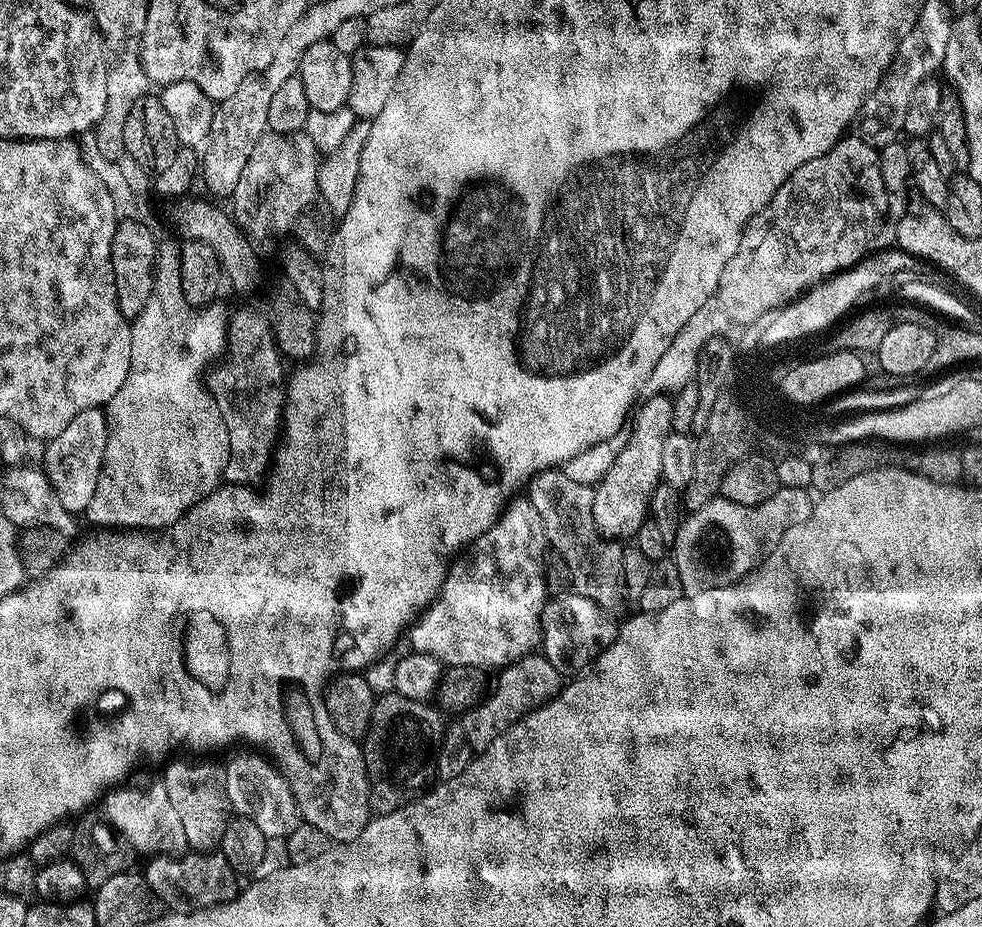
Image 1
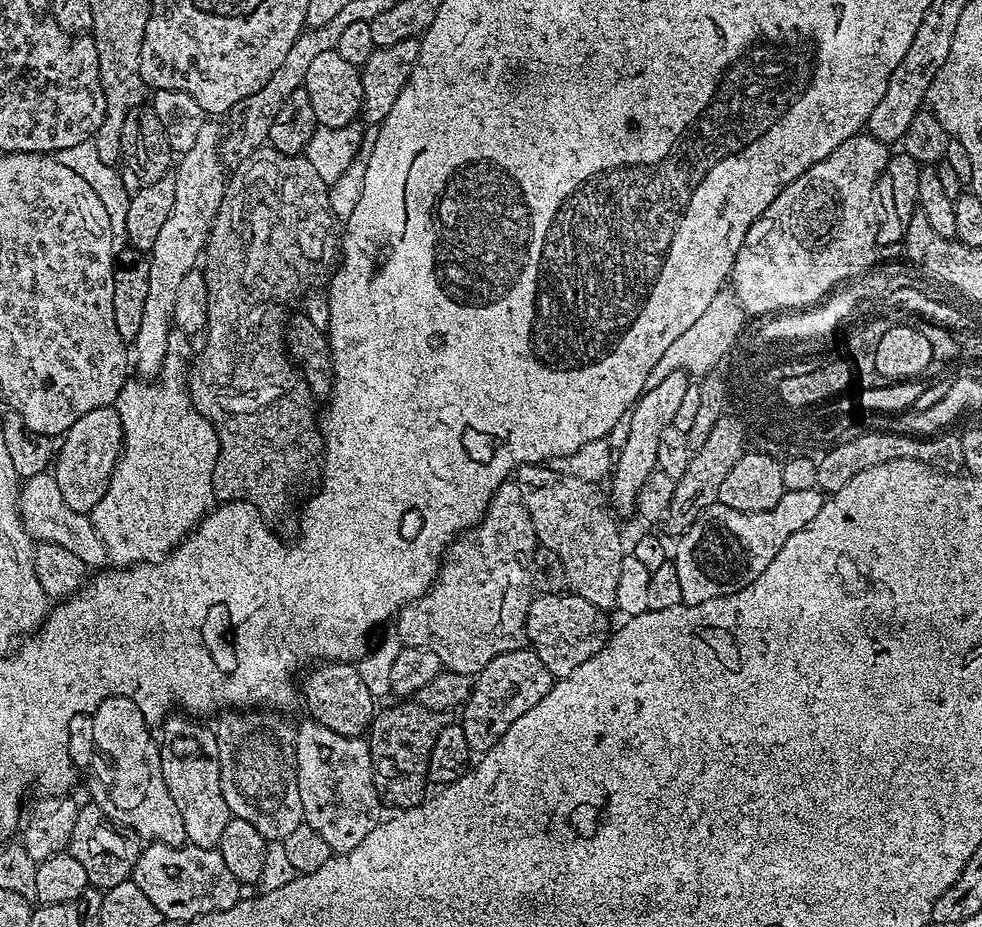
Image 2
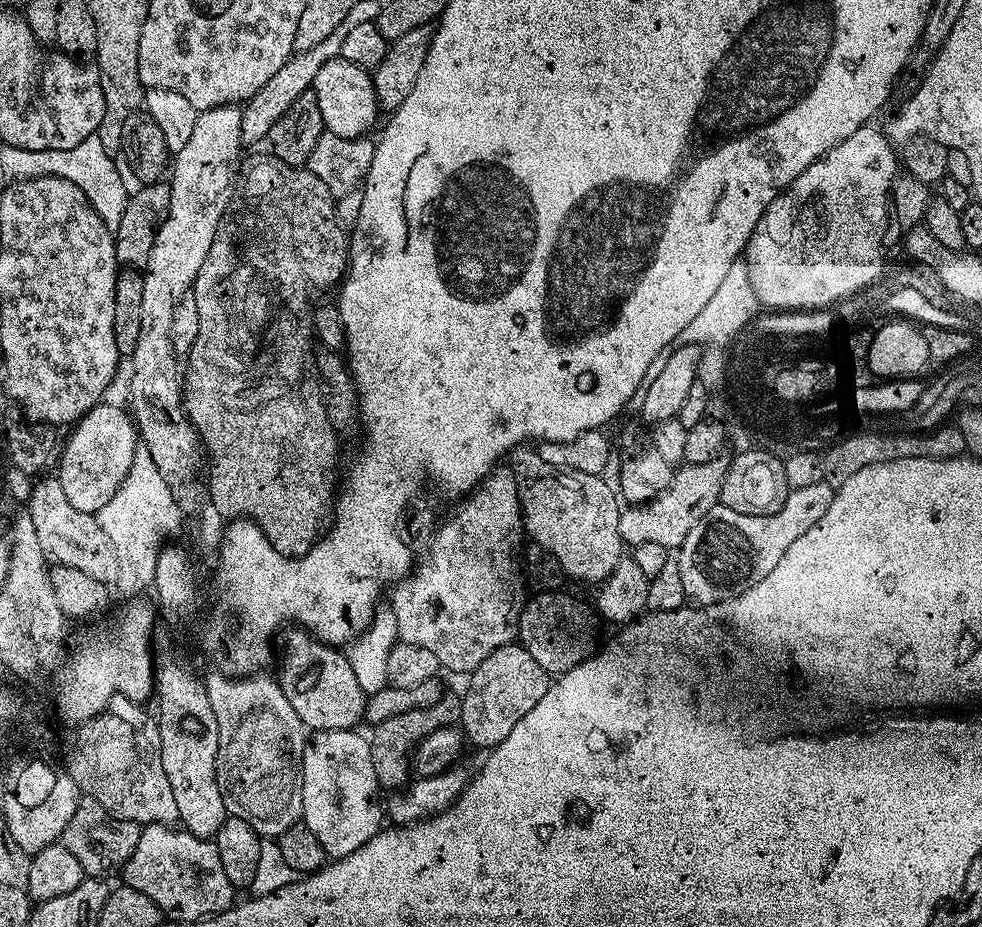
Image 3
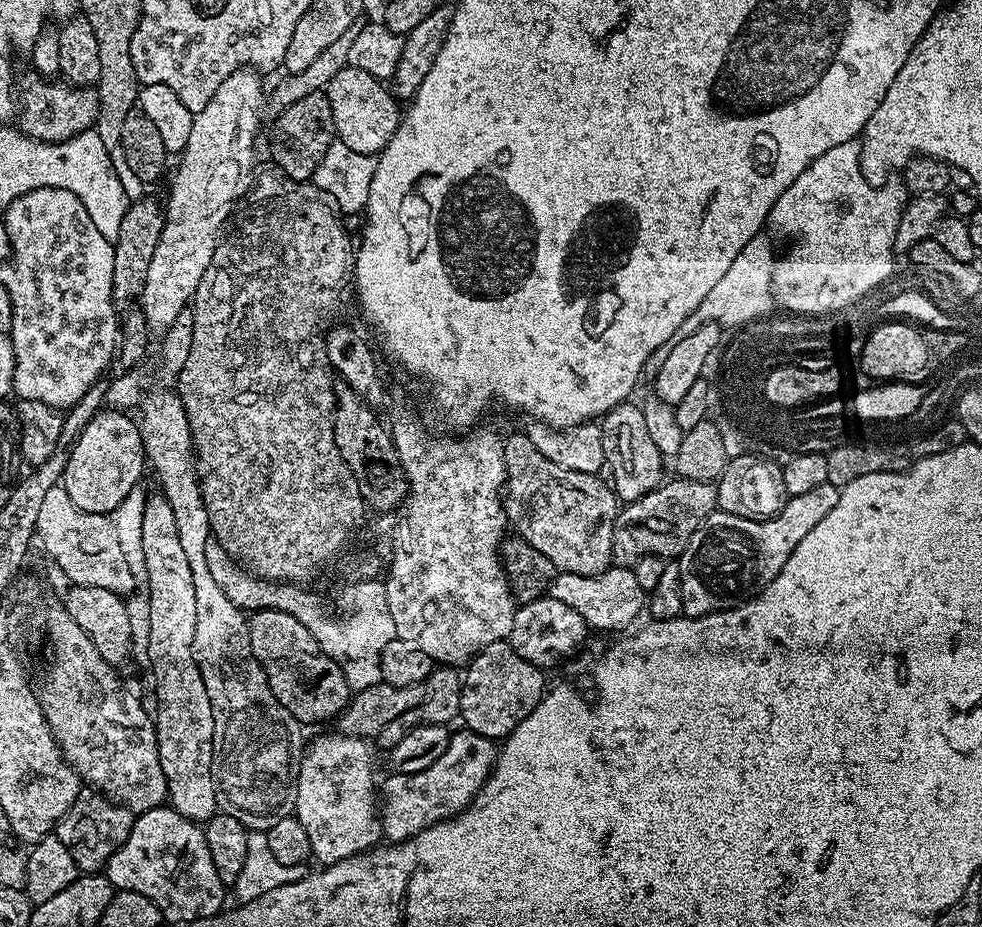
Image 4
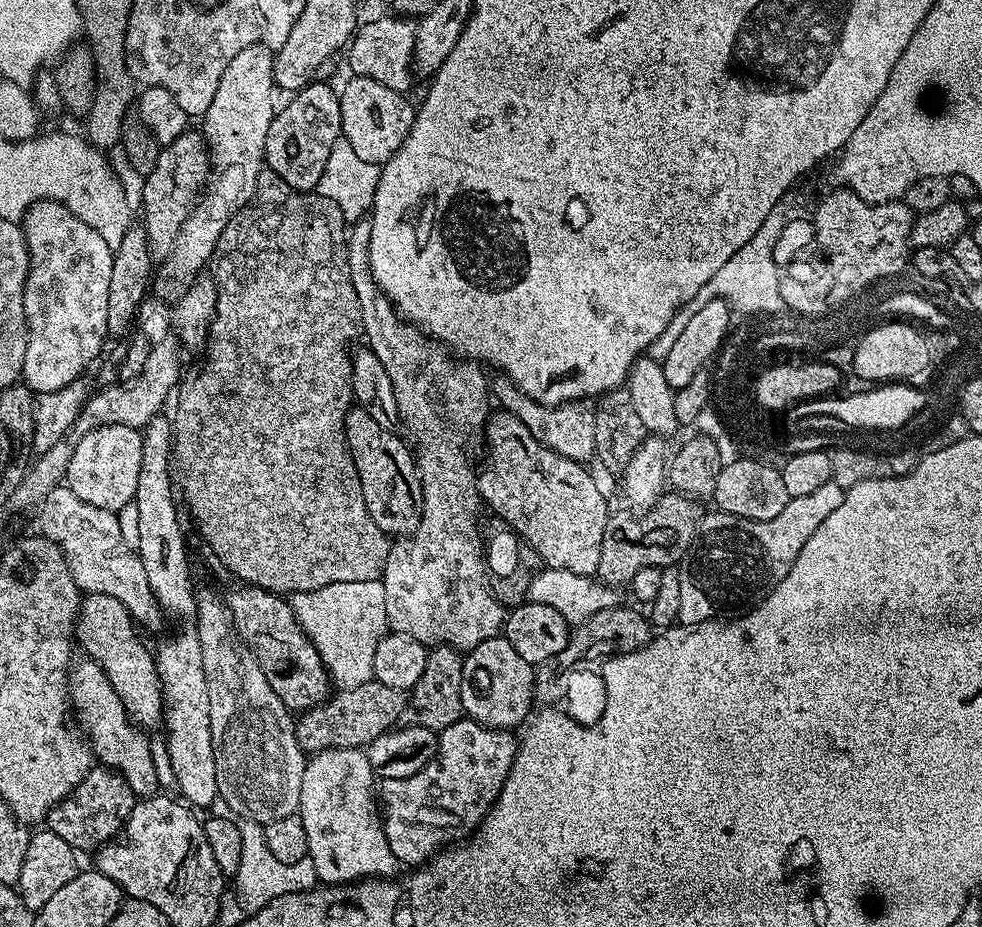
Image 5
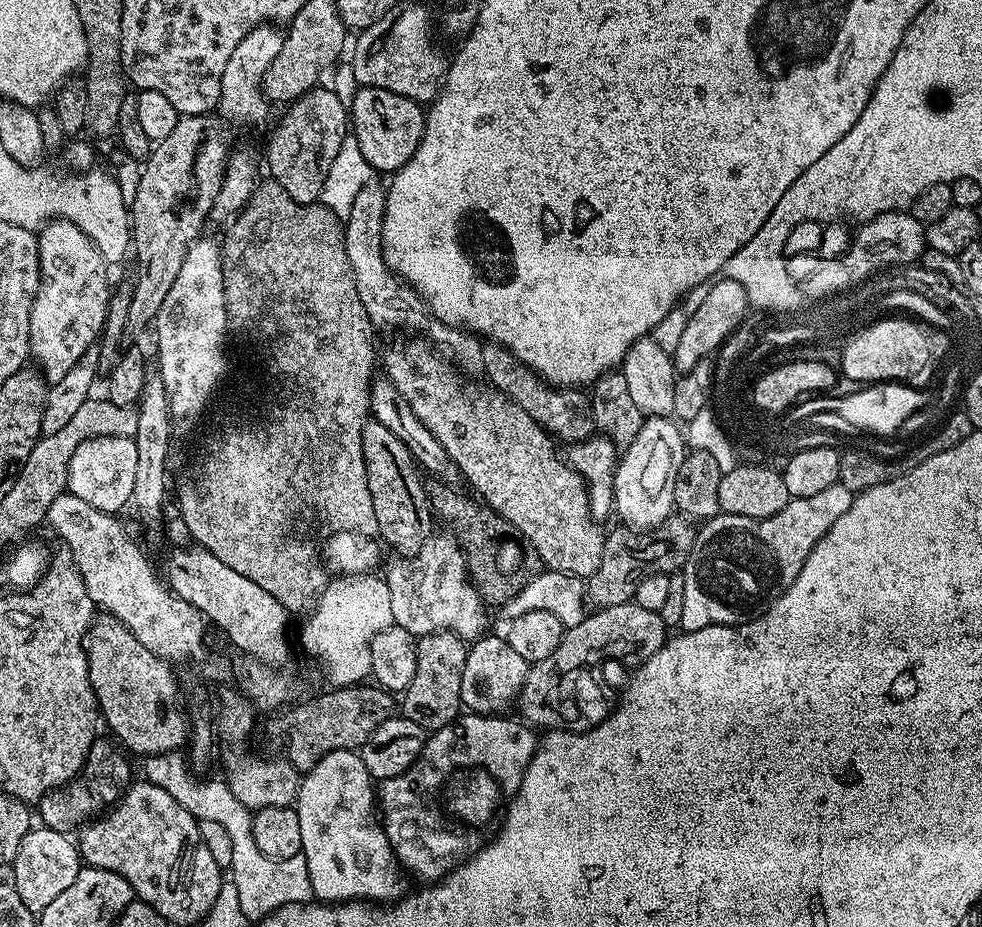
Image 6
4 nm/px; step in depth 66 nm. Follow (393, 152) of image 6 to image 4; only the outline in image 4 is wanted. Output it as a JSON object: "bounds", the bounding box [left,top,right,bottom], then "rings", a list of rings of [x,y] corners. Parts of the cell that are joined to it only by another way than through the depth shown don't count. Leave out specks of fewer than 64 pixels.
{"bounds":[326,66,402,156],"rings":[[[345,66],[330,78],[326,95],[334,114],[335,139],[360,154],[376,156],[383,152],[390,138],[394,138],[402,115],[401,105],[389,85],[366,74],[366,70]]]}

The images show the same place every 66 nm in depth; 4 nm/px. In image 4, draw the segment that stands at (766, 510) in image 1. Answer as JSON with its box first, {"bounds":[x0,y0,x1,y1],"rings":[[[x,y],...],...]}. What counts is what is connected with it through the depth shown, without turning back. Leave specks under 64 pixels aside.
{"bounds":[678,483,840,616],"rings":[[[827,483],[806,494],[788,496],[780,513],[768,520],[738,518],[719,510],[712,512],[700,523],[700,529],[688,539],[688,544],[678,557],[682,576],[683,615],[705,616],[711,612],[721,612],[724,608],[734,608],[744,603],[753,594],[762,591],[778,575],[782,566],[786,566],[786,558],[794,554],[794,546],[798,546],[798,542],[802,542],[802,538],[806,538],[806,534],[810,534],[810,530],[814,530],[814,526],[818,526],[818,522],[822,522],[830,510],[834,510],[839,497],[840,489]]]}

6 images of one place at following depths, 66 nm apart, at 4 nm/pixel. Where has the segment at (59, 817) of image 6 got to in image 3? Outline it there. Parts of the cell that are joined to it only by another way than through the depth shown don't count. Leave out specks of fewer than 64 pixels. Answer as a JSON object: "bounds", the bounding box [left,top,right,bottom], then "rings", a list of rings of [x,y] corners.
{"bounds":[62,796,141,878],"rings":[[[84,796],[78,802],[78,810],[74,810],[74,815],[64,831],[62,842],[74,858],[78,858],[78,866],[82,866],[85,877],[104,878],[107,872],[119,869],[134,854],[134,846],[138,846],[141,825],[120,820],[112,816],[104,809],[102,802],[94,798]]]}

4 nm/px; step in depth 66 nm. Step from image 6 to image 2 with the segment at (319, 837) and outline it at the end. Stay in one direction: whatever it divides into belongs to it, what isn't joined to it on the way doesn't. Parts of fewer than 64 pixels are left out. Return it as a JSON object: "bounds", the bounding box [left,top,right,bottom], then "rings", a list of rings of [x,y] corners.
{"bounds":[296,723,382,854],"rings":[[[313,723],[312,752],[297,751],[296,777],[298,778],[298,794],[302,794],[302,810],[304,823],[308,824],[318,834],[322,834],[326,846],[330,846],[333,853],[343,854],[354,850],[370,830],[382,819],[382,801],[380,792],[374,786],[374,770],[372,769],[372,755],[368,749],[367,739],[358,736],[343,736],[334,734],[334,730],[326,730],[326,726]]]}

